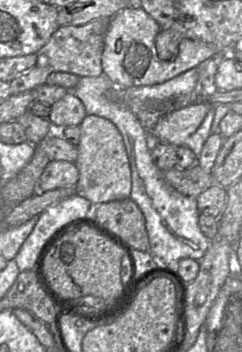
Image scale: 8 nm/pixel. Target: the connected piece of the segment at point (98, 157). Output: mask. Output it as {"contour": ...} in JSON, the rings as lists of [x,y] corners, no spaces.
{"contour":[[[87,115],[80,124],[81,136],[77,145],[75,164],[79,170],[76,193],[94,206],[128,199],[131,192],[131,169],[121,133],[108,119]]]}

